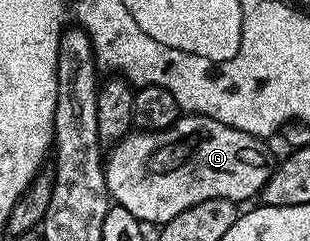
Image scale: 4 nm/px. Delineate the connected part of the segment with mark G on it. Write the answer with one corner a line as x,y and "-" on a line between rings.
184,113
169,128
132,132
110,147
111,155
108,153
105,158
110,201
125,208
125,212
133,212
135,219
144,224
168,222
173,220
173,216
185,212
185,208
193,208
193,204
205,200
220,198
243,204
254,194
255,197
262,195
263,185
270,180
273,161
267,145
264,139
229,128
229,124
221,124
200,114

